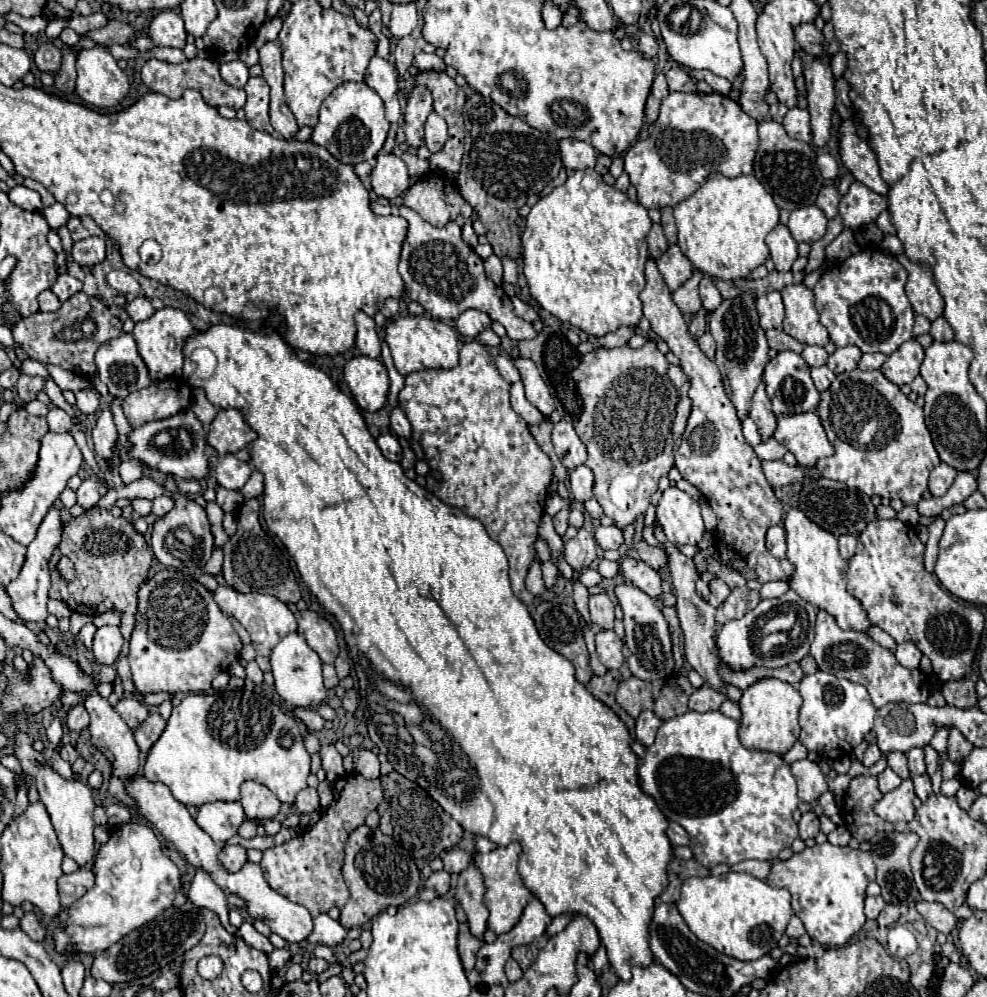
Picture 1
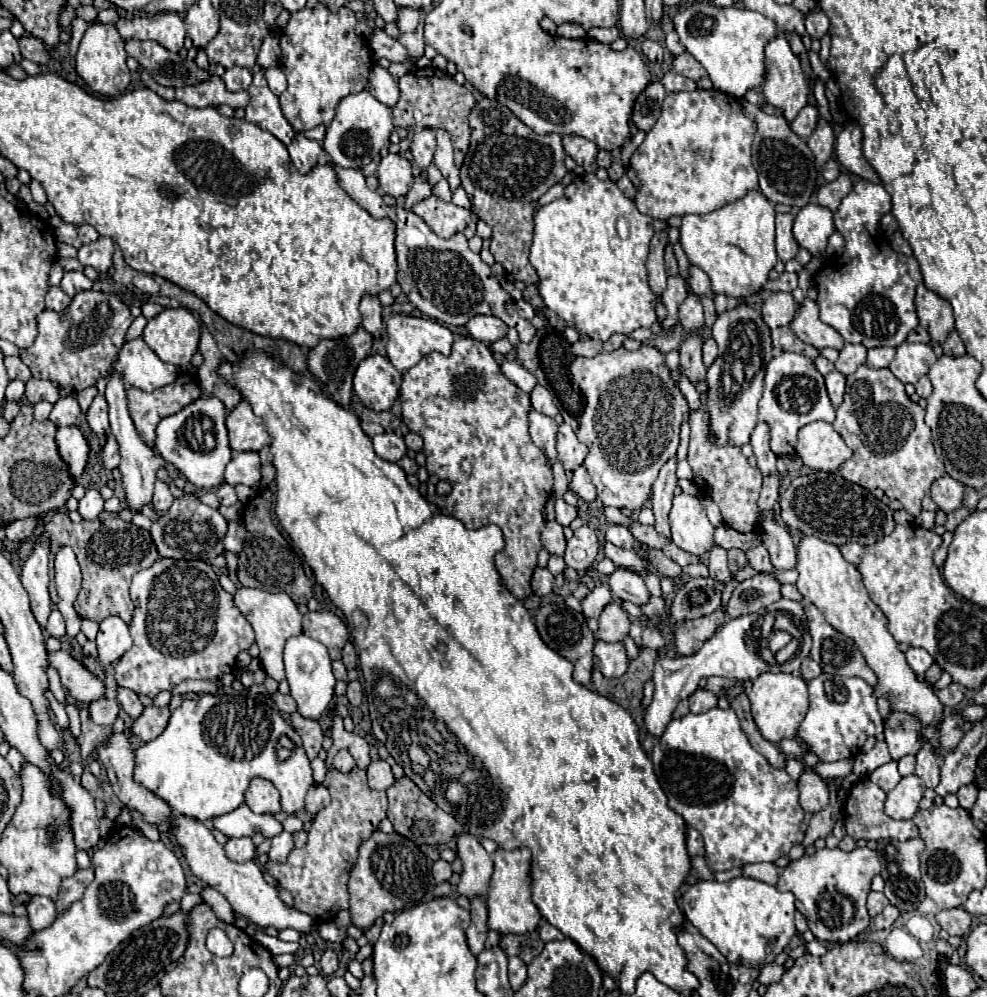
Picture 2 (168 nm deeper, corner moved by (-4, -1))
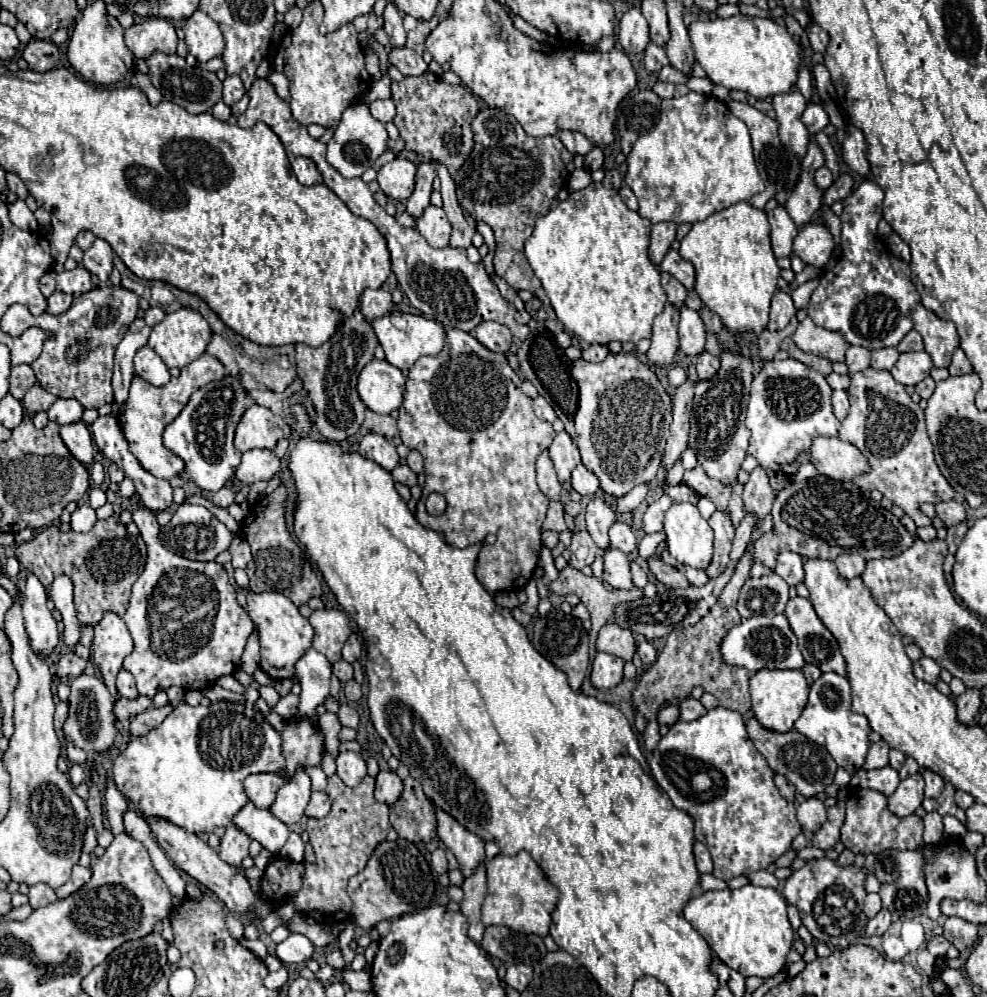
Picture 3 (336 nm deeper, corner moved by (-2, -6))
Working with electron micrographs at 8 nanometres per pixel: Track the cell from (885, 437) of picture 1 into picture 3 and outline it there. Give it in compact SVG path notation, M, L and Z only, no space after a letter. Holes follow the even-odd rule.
M865 369L851 375L849 387L849 413L841 421L839 439L855 445L869 461L871 471L857 475L853 483L863 491L871 493L879 489L893 505L899 505L917 527L929 525L929 517L921 513L921 503L939 503L955 497L953 487L941 475L935 459L933 445L927 437L923 409L911 401L909 393L897 383L889 371Z

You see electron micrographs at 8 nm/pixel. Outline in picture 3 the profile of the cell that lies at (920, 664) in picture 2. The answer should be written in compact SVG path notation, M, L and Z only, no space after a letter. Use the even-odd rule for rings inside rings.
M921 657L917 661L913 661L913 675L917 679L923 679L931 685L935 685L939 681L939 665L931 659L931 657Z

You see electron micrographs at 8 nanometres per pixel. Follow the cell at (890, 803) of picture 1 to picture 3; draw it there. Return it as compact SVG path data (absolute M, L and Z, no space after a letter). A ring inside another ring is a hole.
M919 773L909 775L897 787L897 791L889 797L889 811L897 817L913 815L915 809L923 803L923 777Z

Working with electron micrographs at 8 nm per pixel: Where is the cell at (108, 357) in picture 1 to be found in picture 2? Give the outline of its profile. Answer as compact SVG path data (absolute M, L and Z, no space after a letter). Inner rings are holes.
M135 338L123 344L115 360L115 368L129 386L135 386L145 392L167 386L179 376L179 368L163 362L145 344L143 338Z

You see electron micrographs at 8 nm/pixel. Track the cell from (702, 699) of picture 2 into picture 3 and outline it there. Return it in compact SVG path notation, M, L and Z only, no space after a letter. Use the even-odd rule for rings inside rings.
M687 697L679 705L679 709L681 709L681 717L679 717L681 721L695 721L695 719L699 719L699 717L703 717L707 713L707 709L693 697Z

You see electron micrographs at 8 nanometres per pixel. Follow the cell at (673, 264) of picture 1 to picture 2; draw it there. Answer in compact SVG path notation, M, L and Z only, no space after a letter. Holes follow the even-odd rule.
M669 276L667 278L667 288L665 292L661 294L661 302L665 304L667 308L667 316L665 320L661 322L663 330L671 330L677 326L679 322L679 316L677 316L677 308L679 304L687 298L687 286L685 286L685 280L681 276Z

